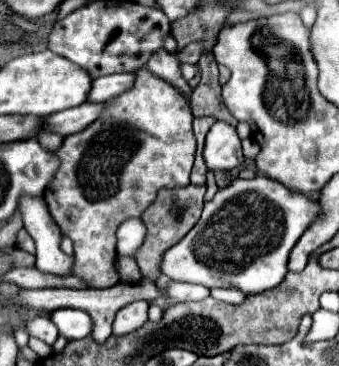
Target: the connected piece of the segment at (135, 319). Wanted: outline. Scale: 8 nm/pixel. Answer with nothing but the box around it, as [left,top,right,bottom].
[113,302,149,334]

